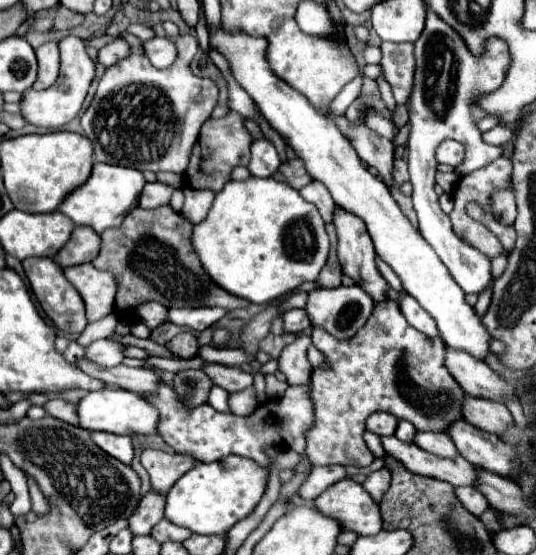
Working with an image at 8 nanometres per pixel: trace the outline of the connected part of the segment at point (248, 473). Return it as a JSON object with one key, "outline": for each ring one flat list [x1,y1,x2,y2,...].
{"outline":[[226,456,216,462,198,462,166,494,166,518,178,526,190,528,196,534,226,534,236,522,246,518,256,508,256,504,266,492,268,474,270,472,258,462,242,456]]}

